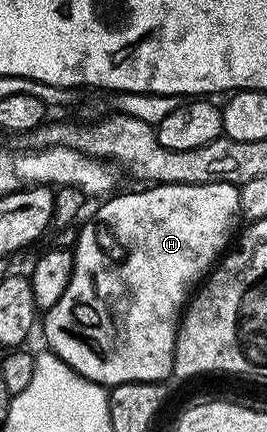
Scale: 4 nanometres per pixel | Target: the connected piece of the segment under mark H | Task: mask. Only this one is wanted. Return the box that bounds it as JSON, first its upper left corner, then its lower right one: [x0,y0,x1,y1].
[41,182,240,388]

